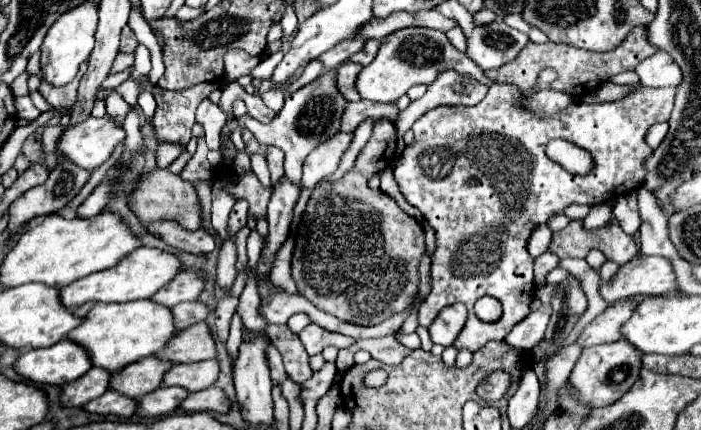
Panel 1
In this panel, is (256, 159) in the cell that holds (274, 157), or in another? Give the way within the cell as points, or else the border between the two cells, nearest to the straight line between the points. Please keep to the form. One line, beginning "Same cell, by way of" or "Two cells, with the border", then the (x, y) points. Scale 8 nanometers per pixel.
Two cells, with the border (262, 151), (266, 158), (267, 166), (270, 172), (270, 178), (274, 186)

